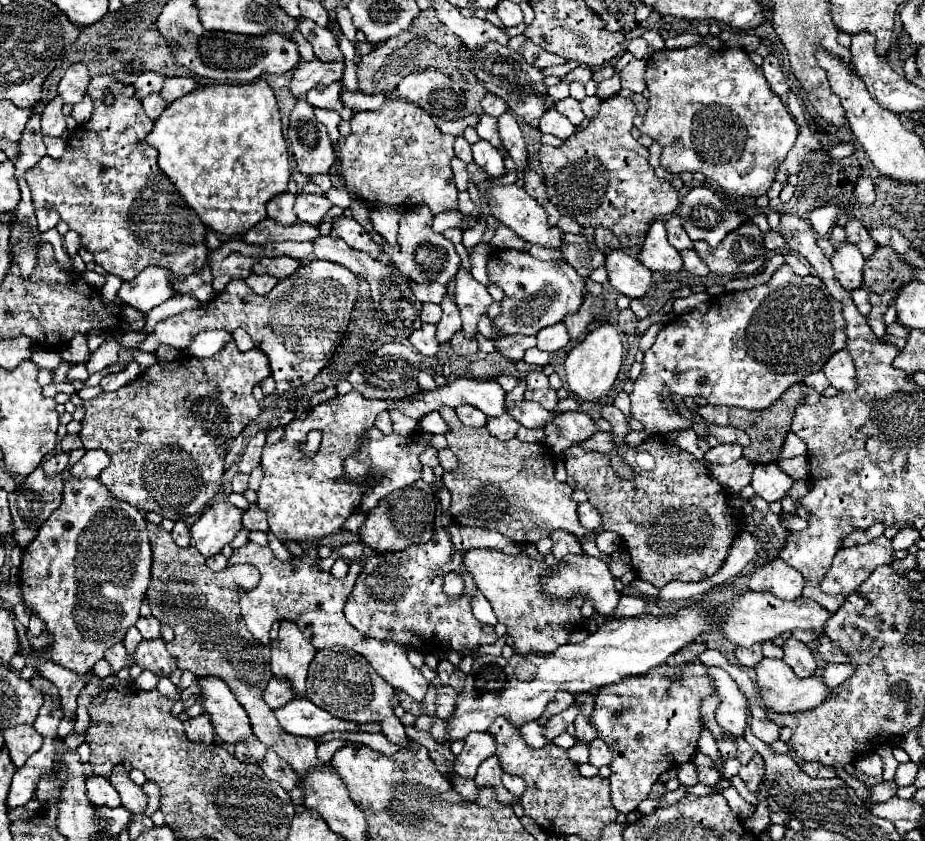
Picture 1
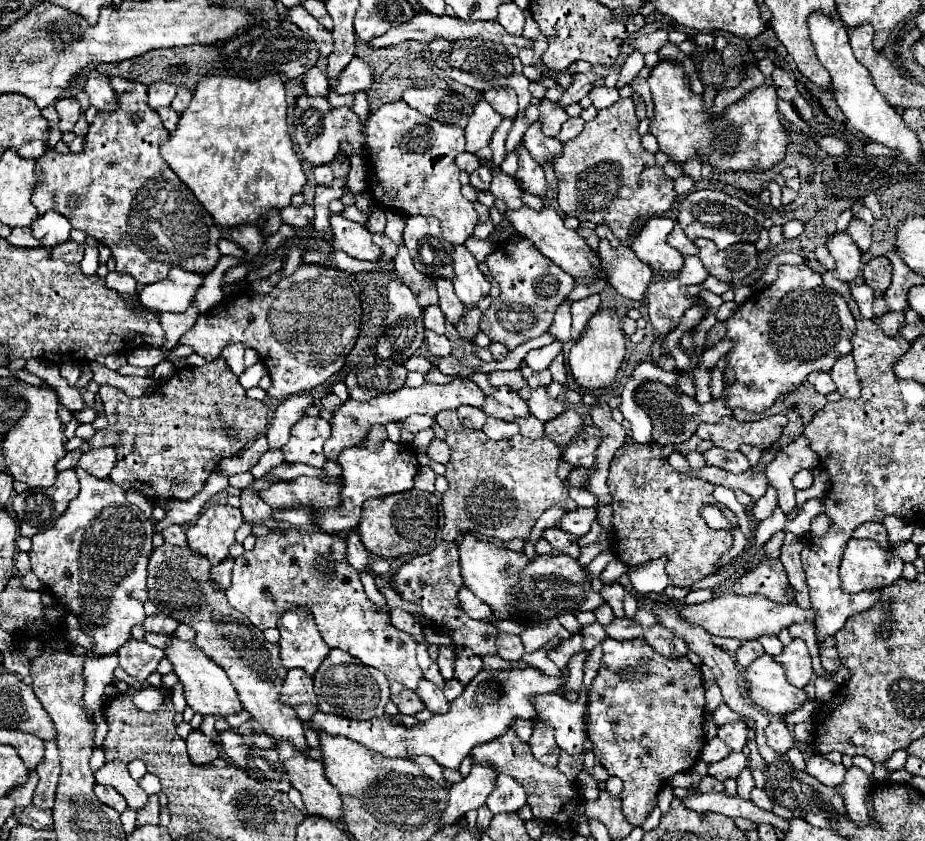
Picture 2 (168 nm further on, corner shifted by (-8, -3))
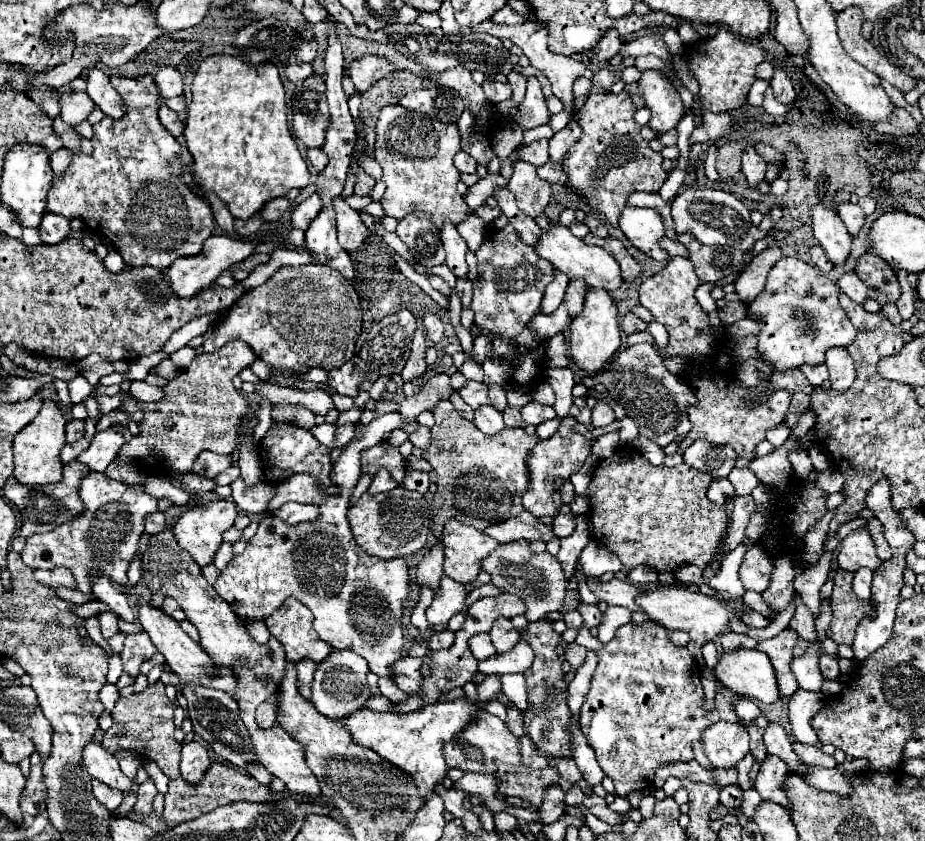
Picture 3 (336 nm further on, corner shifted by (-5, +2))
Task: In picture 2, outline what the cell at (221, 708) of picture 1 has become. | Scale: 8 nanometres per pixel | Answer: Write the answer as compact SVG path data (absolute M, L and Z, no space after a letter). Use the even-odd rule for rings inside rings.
M172 635L164 649L164 655L172 663L178 679L182 681L186 701L196 713L200 713L200 715L232 715L232 713L242 711L242 703L240 703L226 671L222 671L216 663L212 663L212 659L208 659L204 655L204 651L194 647L192 641L180 641L176 635Z

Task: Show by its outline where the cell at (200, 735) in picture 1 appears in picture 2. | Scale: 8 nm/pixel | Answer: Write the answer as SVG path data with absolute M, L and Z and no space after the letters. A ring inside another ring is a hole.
M198 729L192 731L192 735L186 739L186 745L188 745L188 755L194 765L206 765L218 757L218 749L212 743L212 739L200 733Z

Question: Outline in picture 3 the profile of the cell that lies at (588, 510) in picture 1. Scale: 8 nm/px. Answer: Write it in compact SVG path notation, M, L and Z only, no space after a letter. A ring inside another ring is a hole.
M557 514L553 518L553 532L557 534L557 538L565 538L569 534L573 534L575 530L575 514Z

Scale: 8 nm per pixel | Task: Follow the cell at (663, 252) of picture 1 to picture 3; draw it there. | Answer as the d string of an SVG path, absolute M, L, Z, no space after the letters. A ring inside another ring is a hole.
M627 206L619 218L619 228L623 230L623 234L631 240L631 244L635 248L639 248L641 252L645 252L647 256L651 256L657 262L667 262L669 254L659 246L659 240L665 236L665 228L663 228L663 218L657 210L653 208L631 208Z

